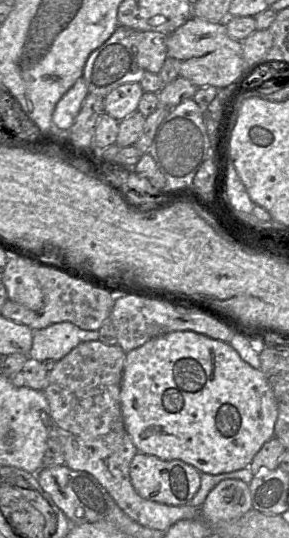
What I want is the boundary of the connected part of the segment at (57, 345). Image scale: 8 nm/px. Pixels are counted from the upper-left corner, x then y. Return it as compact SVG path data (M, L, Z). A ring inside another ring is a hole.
M71 322L52 324L44 329L33 331L28 358L39 362L59 361L79 344L98 339L98 331L82 330Z

